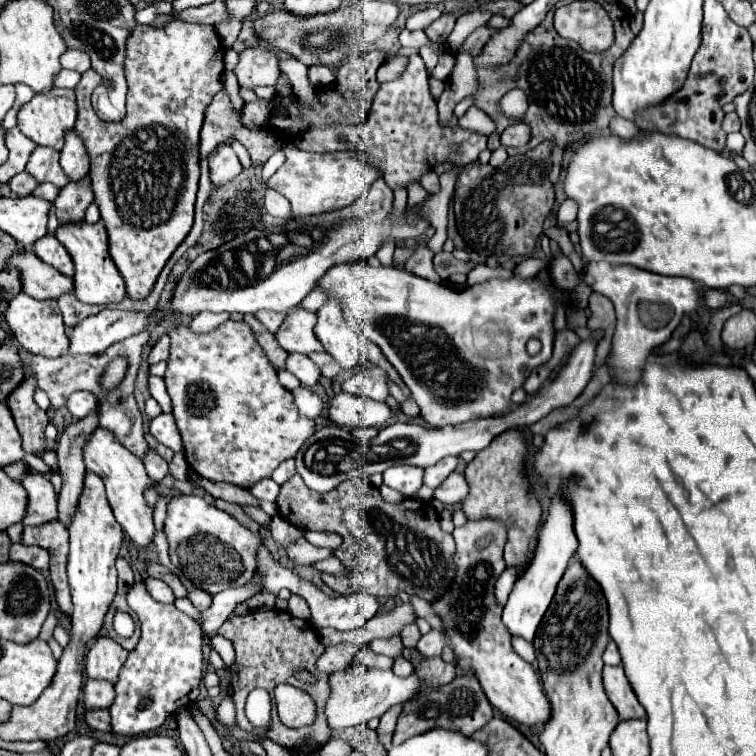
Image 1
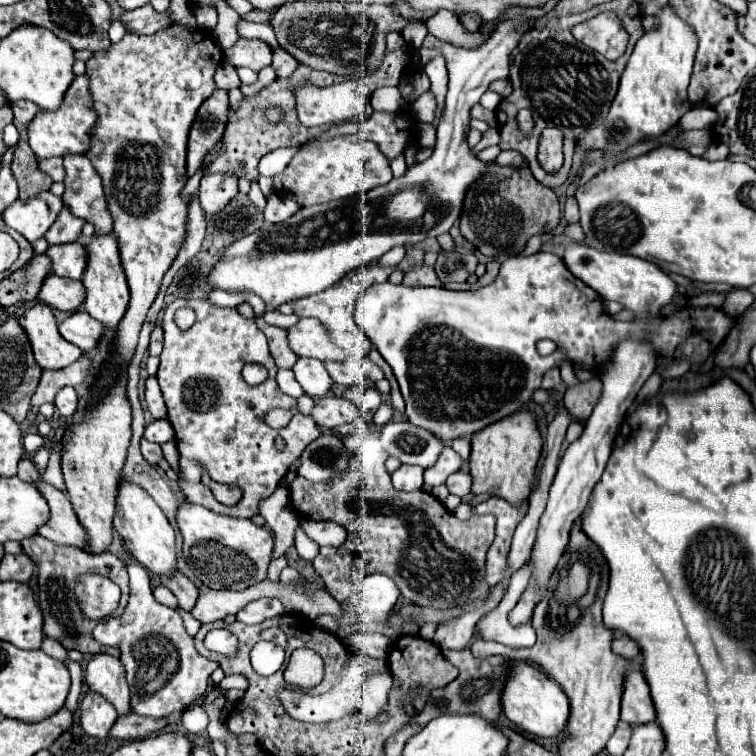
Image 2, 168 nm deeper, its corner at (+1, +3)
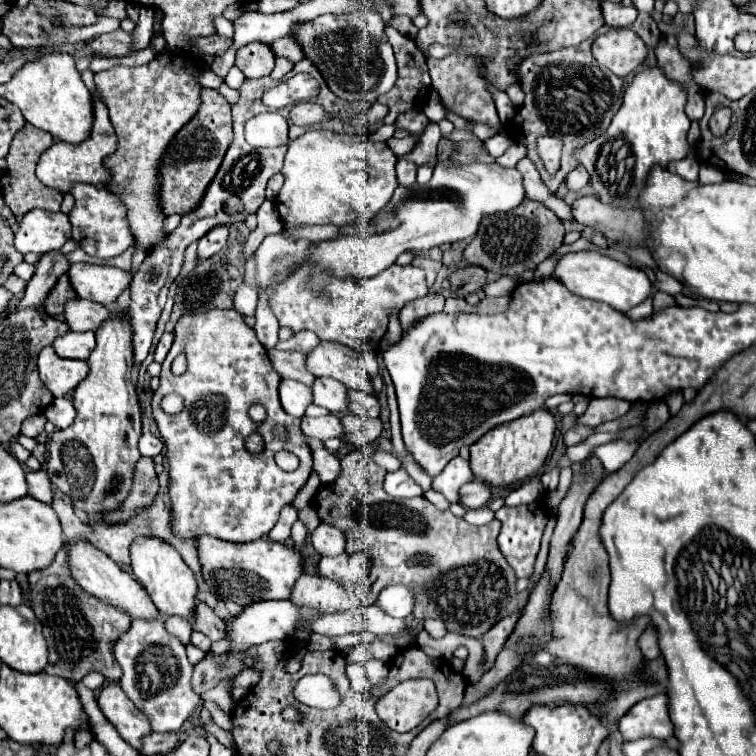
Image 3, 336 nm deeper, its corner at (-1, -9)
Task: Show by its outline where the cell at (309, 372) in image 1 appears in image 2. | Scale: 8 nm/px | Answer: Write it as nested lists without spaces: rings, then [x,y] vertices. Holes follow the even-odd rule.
[[[299,358],[297,364],[293,366],[293,372],[307,396],[325,396],[333,386],[333,380],[331,380],[325,364],[319,360]]]

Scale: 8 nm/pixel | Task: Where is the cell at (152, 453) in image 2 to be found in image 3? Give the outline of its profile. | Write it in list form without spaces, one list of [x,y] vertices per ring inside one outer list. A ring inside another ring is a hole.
[[[141,458],[135,466],[135,478],[133,478],[133,488],[127,496],[127,500],[123,502],[121,508],[105,512],[103,520],[105,522],[119,522],[119,520],[127,520],[135,508],[145,506],[153,500],[153,496],[157,494],[159,484],[157,484],[157,474],[155,474],[155,464],[151,458]]]

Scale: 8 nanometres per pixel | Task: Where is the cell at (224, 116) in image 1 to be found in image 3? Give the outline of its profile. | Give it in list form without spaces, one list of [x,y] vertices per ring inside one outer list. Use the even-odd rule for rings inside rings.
[[[205,88],[201,92],[201,100],[201,108],[193,120],[179,130],[161,162],[161,206],[167,216],[183,216],[199,204],[205,188],[213,180],[213,174],[225,156],[225,150],[233,140],[231,104],[219,94],[219,90],[213,88]]]

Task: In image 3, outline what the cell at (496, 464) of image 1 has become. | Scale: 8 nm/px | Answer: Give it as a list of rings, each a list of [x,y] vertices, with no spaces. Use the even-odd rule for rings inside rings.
[[[541,408],[525,418],[501,424],[487,432],[471,446],[471,472],[477,480],[491,486],[511,486],[537,474],[543,466],[555,432],[555,418],[549,410]]]

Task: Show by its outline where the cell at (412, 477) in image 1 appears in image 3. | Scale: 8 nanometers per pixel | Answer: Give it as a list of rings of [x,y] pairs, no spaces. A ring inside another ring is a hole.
[[[399,468],[397,472],[389,472],[385,478],[385,492],[397,498],[413,498],[413,496],[423,496],[423,490],[417,482],[409,478],[409,474]]]

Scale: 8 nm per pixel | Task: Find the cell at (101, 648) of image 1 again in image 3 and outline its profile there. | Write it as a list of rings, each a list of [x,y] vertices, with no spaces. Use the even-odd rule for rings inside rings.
[[[107,682],[99,696],[97,704],[105,718],[117,728],[119,736],[133,748],[141,748],[141,738],[151,732],[147,716],[135,708],[135,704],[125,696],[117,682]]]

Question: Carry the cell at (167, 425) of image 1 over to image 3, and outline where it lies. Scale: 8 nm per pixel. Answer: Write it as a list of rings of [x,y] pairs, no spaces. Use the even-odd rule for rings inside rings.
[[[143,434],[141,440],[139,440],[139,452],[141,452],[141,456],[147,456],[147,458],[161,454],[163,452],[161,438],[157,438],[153,434]]]

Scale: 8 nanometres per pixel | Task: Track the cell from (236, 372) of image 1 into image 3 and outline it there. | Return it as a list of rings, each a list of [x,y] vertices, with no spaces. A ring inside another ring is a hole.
[[[209,310],[201,314],[189,314],[181,316],[175,324],[175,340],[173,346],[163,362],[161,370],[161,384],[157,392],[153,394],[153,416],[159,426],[159,432],[167,444],[169,454],[169,496],[171,496],[171,516],[173,516],[173,532],[177,532],[181,538],[197,538],[201,534],[211,534],[221,540],[229,542],[249,542],[257,540],[263,534],[267,534],[279,516],[279,510],[285,504],[291,504],[295,494],[299,492],[301,484],[311,474],[313,466],[313,450],[307,442],[307,436],[301,432],[301,420],[291,418],[283,412],[279,402],[279,382],[281,376],[275,372],[273,364],[267,358],[267,350],[259,342],[253,328],[249,328],[243,320],[243,316],[235,310]],[[185,352],[187,356],[187,370],[181,376],[175,376],[171,372],[171,362],[177,354]],[[167,394],[179,394],[185,400],[185,408],[177,416],[169,416],[161,410],[161,400]],[[253,404],[261,404],[267,410],[267,418],[259,424],[249,418],[249,408]],[[275,424],[283,424],[289,428],[291,438],[287,442],[277,440],[271,430]],[[259,432],[263,436],[263,450],[261,452],[249,452],[245,442],[251,434]],[[289,450],[293,452],[301,464],[295,472],[285,472],[275,464],[275,452]]]

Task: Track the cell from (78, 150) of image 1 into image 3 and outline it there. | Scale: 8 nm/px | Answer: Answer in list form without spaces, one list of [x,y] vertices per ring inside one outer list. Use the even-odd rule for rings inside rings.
[[[73,184],[69,192],[75,198],[75,206],[69,212],[69,220],[73,226],[73,238],[79,242],[79,246],[87,254],[109,258],[133,246],[133,236],[125,220],[125,206],[115,194],[111,194],[105,188],[93,188],[93,184]]]

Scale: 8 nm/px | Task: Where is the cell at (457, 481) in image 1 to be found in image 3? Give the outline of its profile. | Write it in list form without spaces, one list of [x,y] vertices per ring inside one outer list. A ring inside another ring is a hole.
[[[471,480],[469,484],[461,486],[461,496],[459,502],[465,508],[481,508],[491,500],[491,490],[487,484],[479,482],[479,480]]]

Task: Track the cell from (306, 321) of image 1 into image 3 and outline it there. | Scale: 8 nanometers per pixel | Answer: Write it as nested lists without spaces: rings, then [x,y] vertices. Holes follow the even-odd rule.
[[[321,340],[317,348],[307,354],[307,368],[313,376],[329,376],[347,388],[373,394],[371,378],[359,366],[359,354],[343,344],[329,344],[327,340]]]

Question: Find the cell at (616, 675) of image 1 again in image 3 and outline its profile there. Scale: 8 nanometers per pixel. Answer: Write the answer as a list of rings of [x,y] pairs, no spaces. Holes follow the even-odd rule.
[[[655,694],[639,700],[621,720],[619,732],[625,740],[637,738],[659,738],[665,740],[673,734],[673,724],[667,712],[667,696]]]

